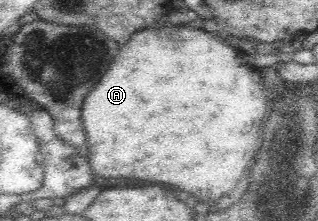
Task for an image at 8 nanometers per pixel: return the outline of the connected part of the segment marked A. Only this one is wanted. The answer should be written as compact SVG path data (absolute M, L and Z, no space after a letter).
M165 26L159 30L139 30L131 36L131 40L119 50L119 54L113 58L109 70L103 74L103 78L91 88L87 93L84 103L81 107L82 125L85 129L85 149L88 152L88 163L94 170L97 180L106 180L109 177L117 178L135 178L135 180L151 180L159 184L171 184L181 190L187 190L197 198L199 202L218 202L221 196L229 194L235 189L237 182L242 180L243 172L250 168L255 150L257 150L257 140L261 136L263 120L267 118L267 100L265 100L265 91L263 90L263 81L259 76L259 68L245 66L239 58L239 50L235 46L229 46L230 42L219 40L219 36L189 28L189 26Z

